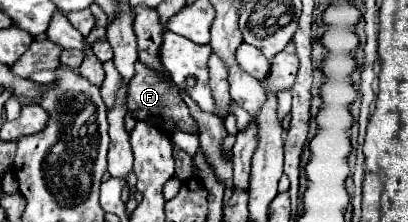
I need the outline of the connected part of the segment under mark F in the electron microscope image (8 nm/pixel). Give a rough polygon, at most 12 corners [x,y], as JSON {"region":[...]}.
{"region":[[135,63],[125,105],[167,137],[199,133],[177,85]]}

